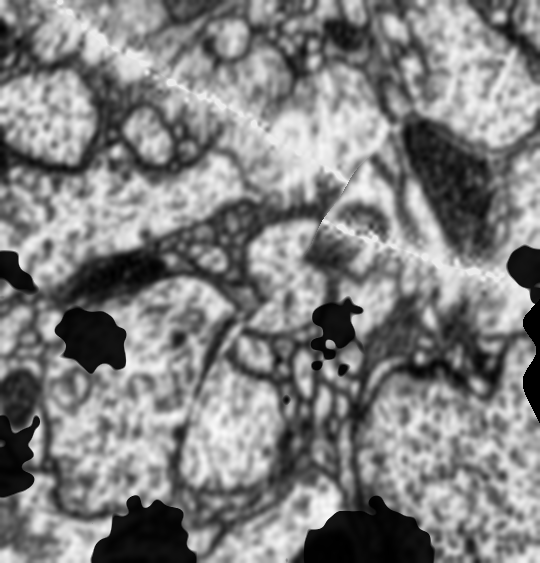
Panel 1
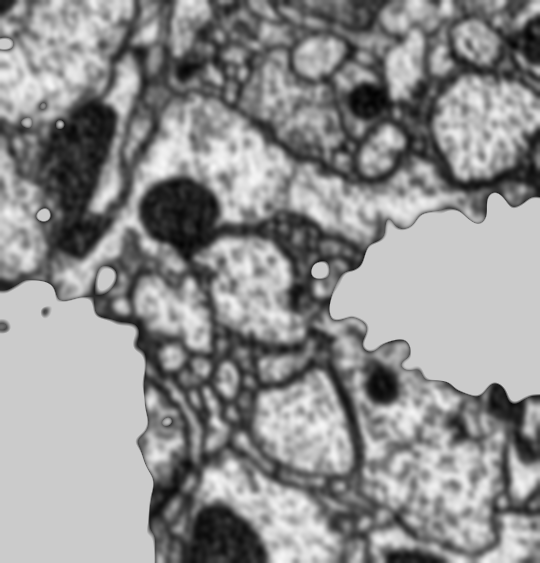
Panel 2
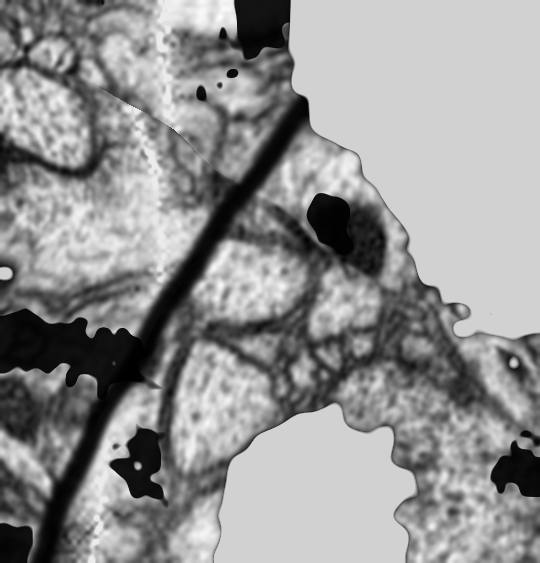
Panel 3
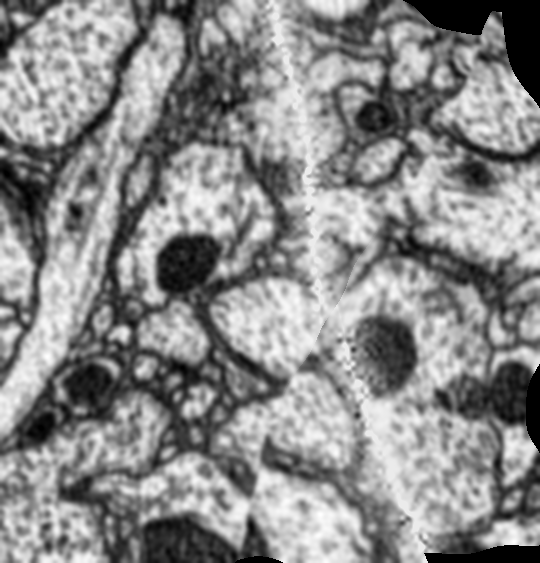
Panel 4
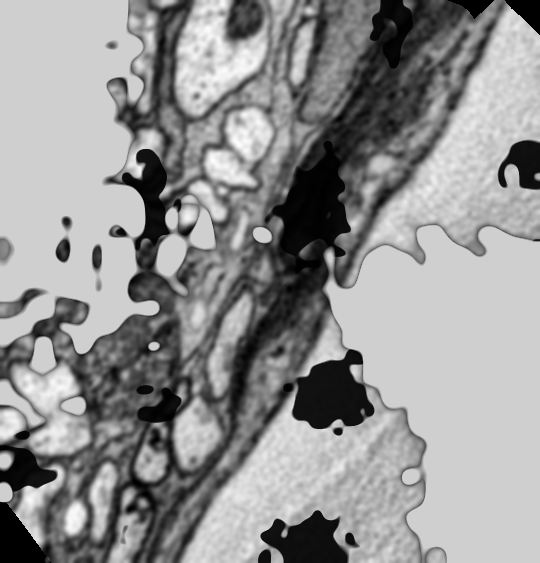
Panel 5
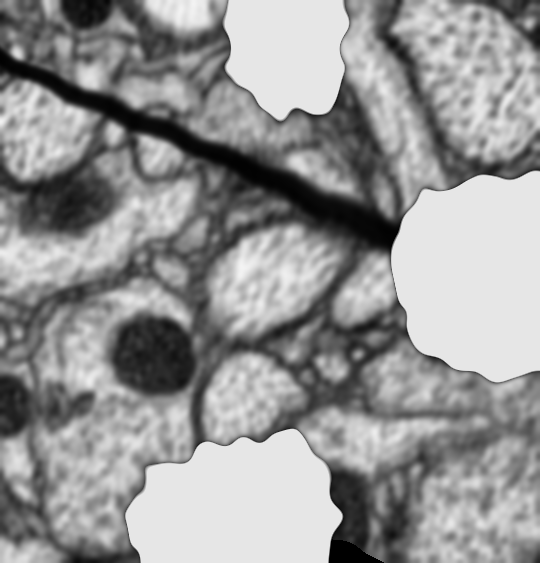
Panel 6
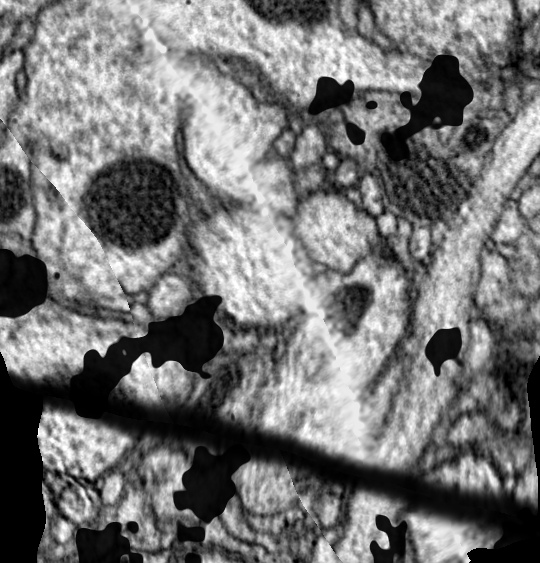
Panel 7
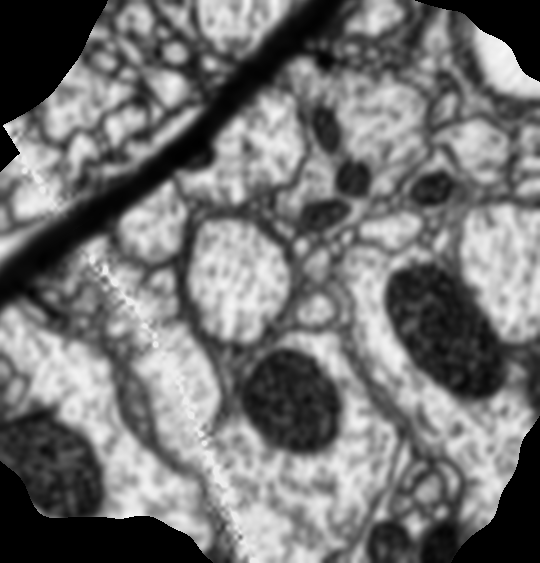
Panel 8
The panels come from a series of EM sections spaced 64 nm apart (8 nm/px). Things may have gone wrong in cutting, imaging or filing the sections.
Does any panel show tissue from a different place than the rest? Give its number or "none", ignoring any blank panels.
5

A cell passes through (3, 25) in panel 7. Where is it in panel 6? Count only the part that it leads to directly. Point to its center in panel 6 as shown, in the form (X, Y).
(12, 523)

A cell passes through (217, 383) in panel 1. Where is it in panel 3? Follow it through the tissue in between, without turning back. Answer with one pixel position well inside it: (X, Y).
(221, 400)

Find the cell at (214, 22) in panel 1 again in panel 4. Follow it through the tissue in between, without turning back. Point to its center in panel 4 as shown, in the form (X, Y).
(331, 70)

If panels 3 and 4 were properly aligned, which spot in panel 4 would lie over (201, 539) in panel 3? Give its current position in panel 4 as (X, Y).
(321, 520)

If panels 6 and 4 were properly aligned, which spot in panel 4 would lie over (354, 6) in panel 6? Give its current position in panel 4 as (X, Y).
(169, 6)

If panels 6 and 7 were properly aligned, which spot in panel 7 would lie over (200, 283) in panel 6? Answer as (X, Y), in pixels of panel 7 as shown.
(200, 278)

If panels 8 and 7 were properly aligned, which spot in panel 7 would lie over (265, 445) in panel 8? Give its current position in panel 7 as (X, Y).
(134, 147)

